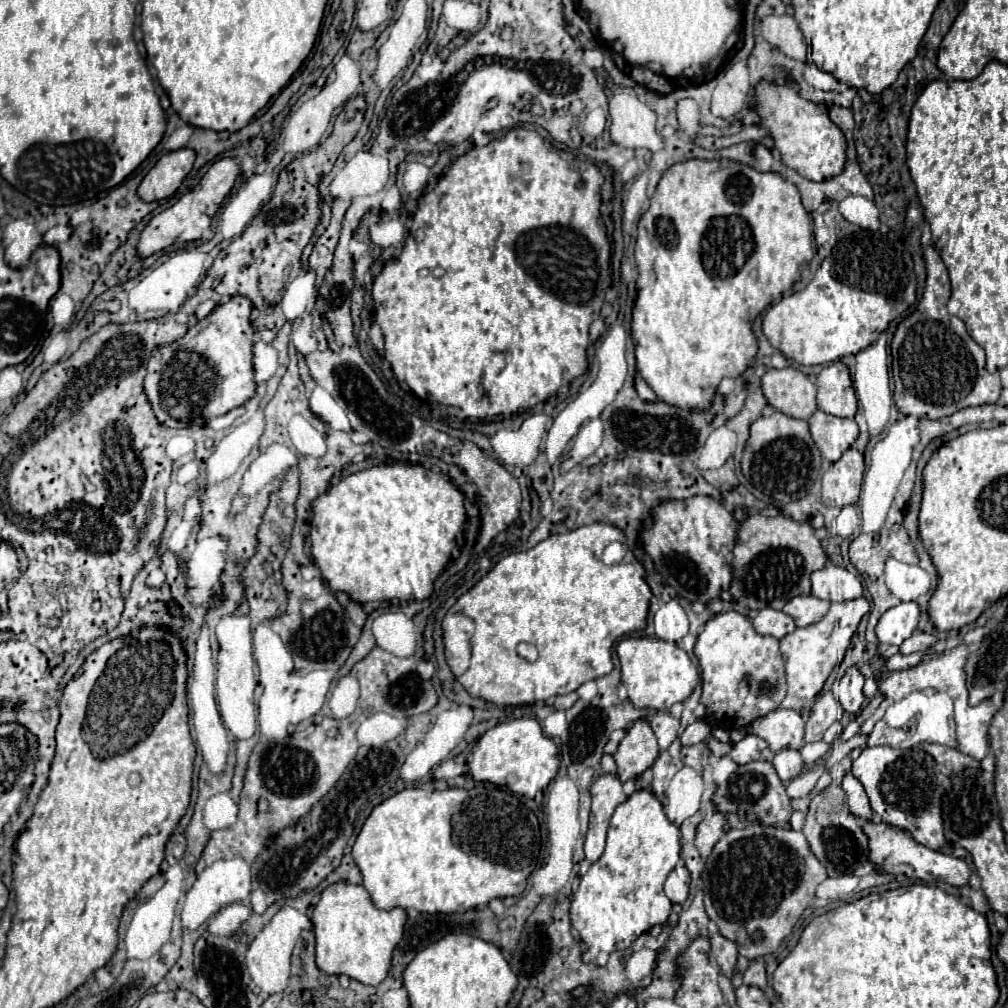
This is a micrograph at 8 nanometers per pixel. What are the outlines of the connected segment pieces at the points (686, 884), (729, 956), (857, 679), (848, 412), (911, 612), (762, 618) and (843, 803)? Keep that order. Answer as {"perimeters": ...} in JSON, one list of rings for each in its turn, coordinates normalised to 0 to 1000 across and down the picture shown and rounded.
{"perimeters":[[[[675,853],[661,871],[659,885],[669,897],[679,897],[683,891],[683,883],[685,883],[685,865],[679,859],[679,853]]],[[[708,927],[704,929],[704,937],[706,937],[706,948],[710,950],[710,954],[714,956],[714,962],[720,970],[726,970],[728,962],[730,962],[730,952],[732,952],[732,942],[728,935],[722,935],[718,929]]],[[[843,663],[835,675],[827,677],[825,687],[839,706],[851,708],[857,700],[855,681],[857,681],[857,671],[851,667],[851,663]]],[[[827,359],[817,363],[810,375],[812,405],[831,415],[847,415],[851,407],[845,373],[839,361]]],[[[895,597],[885,605],[877,607],[869,621],[871,635],[875,639],[889,639],[893,641],[905,627],[911,623],[913,615],[913,601],[909,597]]],[[[752,605],[752,611],[746,615],[748,625],[756,631],[768,631],[770,635],[776,635],[780,629],[790,625],[790,619],[786,617],[786,613],[774,605]]],[[[829,778],[821,780],[817,786],[813,786],[813,788],[810,788],[806,792],[796,825],[798,825],[800,833],[802,833],[804,845],[813,853],[813,857],[819,861],[823,871],[845,865],[863,847],[861,829],[857,827],[853,813],[843,808],[837,784],[833,780],[829,780]]]]}

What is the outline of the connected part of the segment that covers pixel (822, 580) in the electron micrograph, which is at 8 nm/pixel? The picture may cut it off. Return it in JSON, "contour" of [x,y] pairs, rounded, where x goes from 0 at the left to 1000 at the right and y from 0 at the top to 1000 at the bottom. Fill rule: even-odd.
{"contour":[[[821,558],[806,569],[806,589],[821,597],[841,597],[855,591],[855,577],[835,562]]]}

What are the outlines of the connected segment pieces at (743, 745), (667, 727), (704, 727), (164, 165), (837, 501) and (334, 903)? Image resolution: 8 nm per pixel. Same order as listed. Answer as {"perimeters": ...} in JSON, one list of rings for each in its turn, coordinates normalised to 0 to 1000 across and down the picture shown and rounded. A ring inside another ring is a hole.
{"perimeters":[[[[742,728],[740,732],[736,732],[734,736],[730,736],[724,744],[724,754],[728,754],[730,758],[742,758],[742,756],[750,756],[750,754],[758,754],[758,744],[762,742],[762,738],[756,732],[750,732],[748,728]]],[[[653,706],[647,714],[645,714],[645,722],[649,724],[651,732],[653,732],[653,740],[655,744],[661,744],[669,734],[671,734],[671,728],[673,728],[673,714],[663,708],[663,706]]],[[[690,714],[677,726],[675,736],[677,736],[677,740],[688,740],[688,738],[698,736],[702,730],[704,730],[704,720],[698,714]]],[[[179,147],[163,153],[137,185],[137,194],[143,200],[169,196],[190,169],[192,159],[194,151],[188,147]]],[[[845,444],[837,448],[833,458],[823,460],[815,472],[815,498],[819,502],[843,502],[853,494],[857,474],[857,452]]],[[[335,875],[335,877],[325,879],[317,887],[317,895],[310,901],[310,907],[312,907],[312,929],[313,929],[313,956],[319,964],[333,966],[333,968],[343,966],[349,972],[355,972],[363,978],[375,978],[385,968],[389,944],[401,929],[401,917],[403,917],[401,901],[375,903],[369,897],[369,891],[359,877]]]]}

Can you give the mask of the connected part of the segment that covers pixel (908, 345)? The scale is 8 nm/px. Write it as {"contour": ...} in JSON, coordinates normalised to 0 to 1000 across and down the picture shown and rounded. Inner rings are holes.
{"contour":[[[917,246],[917,258],[919,258],[919,270],[921,270],[917,294],[915,294],[909,310],[905,310],[899,317],[895,317],[891,321],[891,327],[885,337],[885,375],[889,381],[889,387],[887,387],[889,405],[895,411],[931,417],[931,415],[942,413],[954,405],[986,401],[992,395],[994,383],[992,383],[992,373],[982,371],[978,367],[978,351],[962,335],[956,319],[952,315],[940,312],[940,308],[938,308],[938,300],[942,298],[944,288],[942,288],[940,268],[938,268],[933,252],[927,246]]]}

